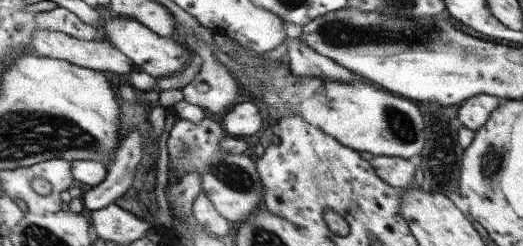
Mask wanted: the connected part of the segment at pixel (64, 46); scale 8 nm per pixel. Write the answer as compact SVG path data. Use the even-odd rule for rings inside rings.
M35 30L32 39L32 47L35 48L35 53L41 57L51 57L51 59L63 59L69 61L73 65L79 65L91 70L101 72L111 72L117 76L130 75L137 66L127 56L109 41L100 40L81 40L75 36L55 30Z

